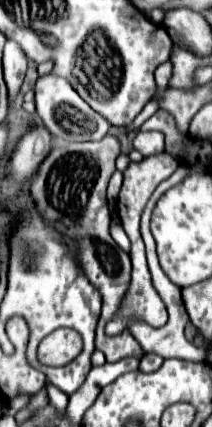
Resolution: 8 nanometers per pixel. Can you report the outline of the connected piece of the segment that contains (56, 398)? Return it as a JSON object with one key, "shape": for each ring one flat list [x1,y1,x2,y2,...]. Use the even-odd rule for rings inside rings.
{"shape":[[50,382,46,384,46,392,48,392,48,398,50,398,50,404,58,410,66,410,68,406,68,396,62,394,62,390,58,390,56,386,52,386]]}

